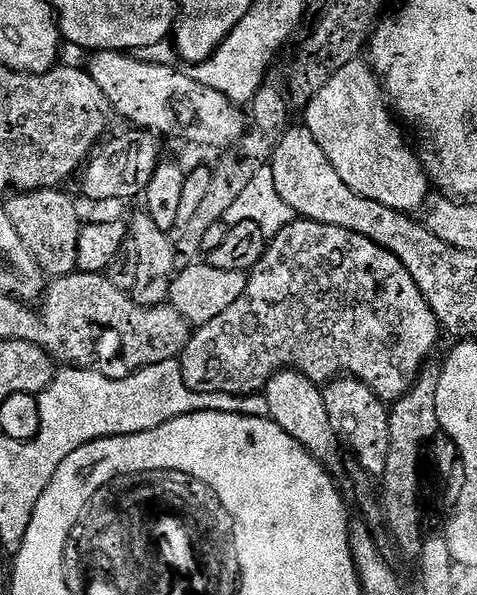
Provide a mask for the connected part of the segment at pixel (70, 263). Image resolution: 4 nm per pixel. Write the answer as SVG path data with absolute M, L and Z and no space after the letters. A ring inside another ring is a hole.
M59 187L55 188L37 188L35 192L16 192L7 197L6 203L2 210L10 218L14 230L18 230L18 238L22 238L25 246L32 251L38 266L49 277L69 276L71 272L77 271L76 263L78 262L78 238L82 227L82 212L76 209L76 204L67 196L66 193L60 192Z

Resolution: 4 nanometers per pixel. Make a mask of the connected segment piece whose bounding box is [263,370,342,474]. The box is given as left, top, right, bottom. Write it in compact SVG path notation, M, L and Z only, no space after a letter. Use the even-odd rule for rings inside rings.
M285 370L276 372L268 380L268 384L264 387L263 394L266 402L270 402L270 418L278 426L282 426L282 430L286 430L286 434L290 434L290 438L294 438L298 443L312 453L329 472L336 474L342 468L342 460L340 464L340 448L342 452L342 441L337 436L334 426L330 426L330 414L326 414L326 406L324 405L324 393L321 385L316 384L310 378L306 378L300 372L295 370Z

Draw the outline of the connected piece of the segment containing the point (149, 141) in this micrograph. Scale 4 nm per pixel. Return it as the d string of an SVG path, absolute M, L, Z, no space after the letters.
M128 131L132 132L126 133L125 136L116 136L112 141L109 139L87 161L82 175L84 174L84 192L88 195L87 199L89 201L101 200L102 198L118 198L125 202L131 202L135 196L143 197L147 193L150 178L154 178L154 170L158 170L158 166L162 162L162 156L160 156L162 140L154 132Z

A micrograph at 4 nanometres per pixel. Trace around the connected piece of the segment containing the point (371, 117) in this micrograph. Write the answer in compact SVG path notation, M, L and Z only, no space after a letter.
M360 58L351 60L342 66L342 70L338 70L338 74L334 74L334 78L330 78L330 82L326 82L326 86L322 86L320 93L308 103L306 127L310 134L314 134L318 146L322 146L322 154L330 158L330 166L338 170L342 182L346 182L354 194L362 194L362 198L370 198L370 202L382 202L382 206L390 206L390 210L395 212L415 213L415 208L417 211L424 207L424 200L430 194L430 181L424 175L419 155L404 137L405 129L398 123L386 99L380 77L371 63L364 61L363 64L362 61Z

